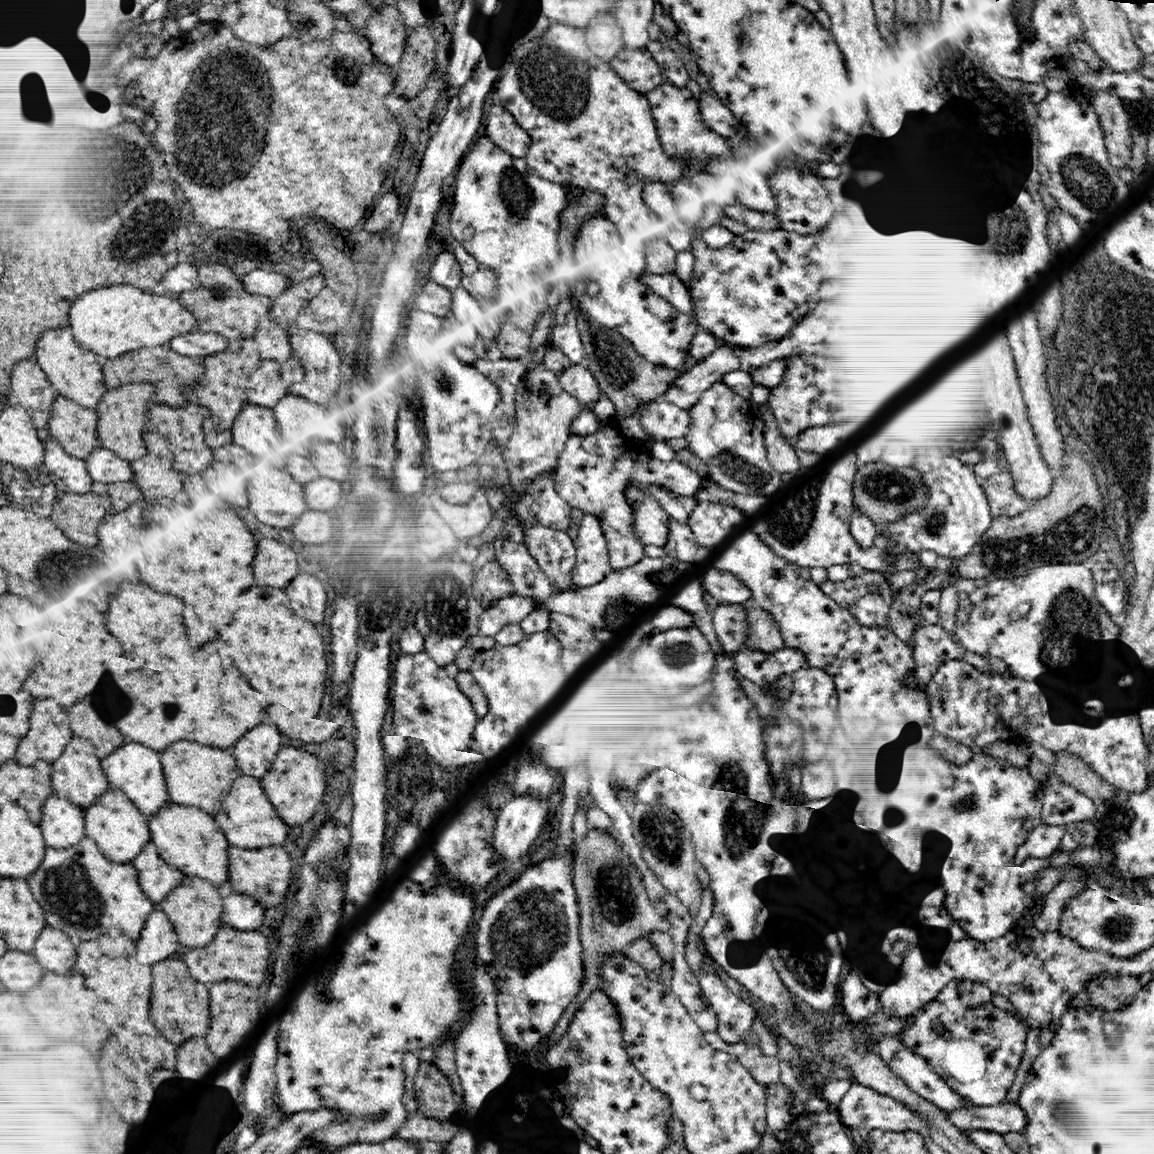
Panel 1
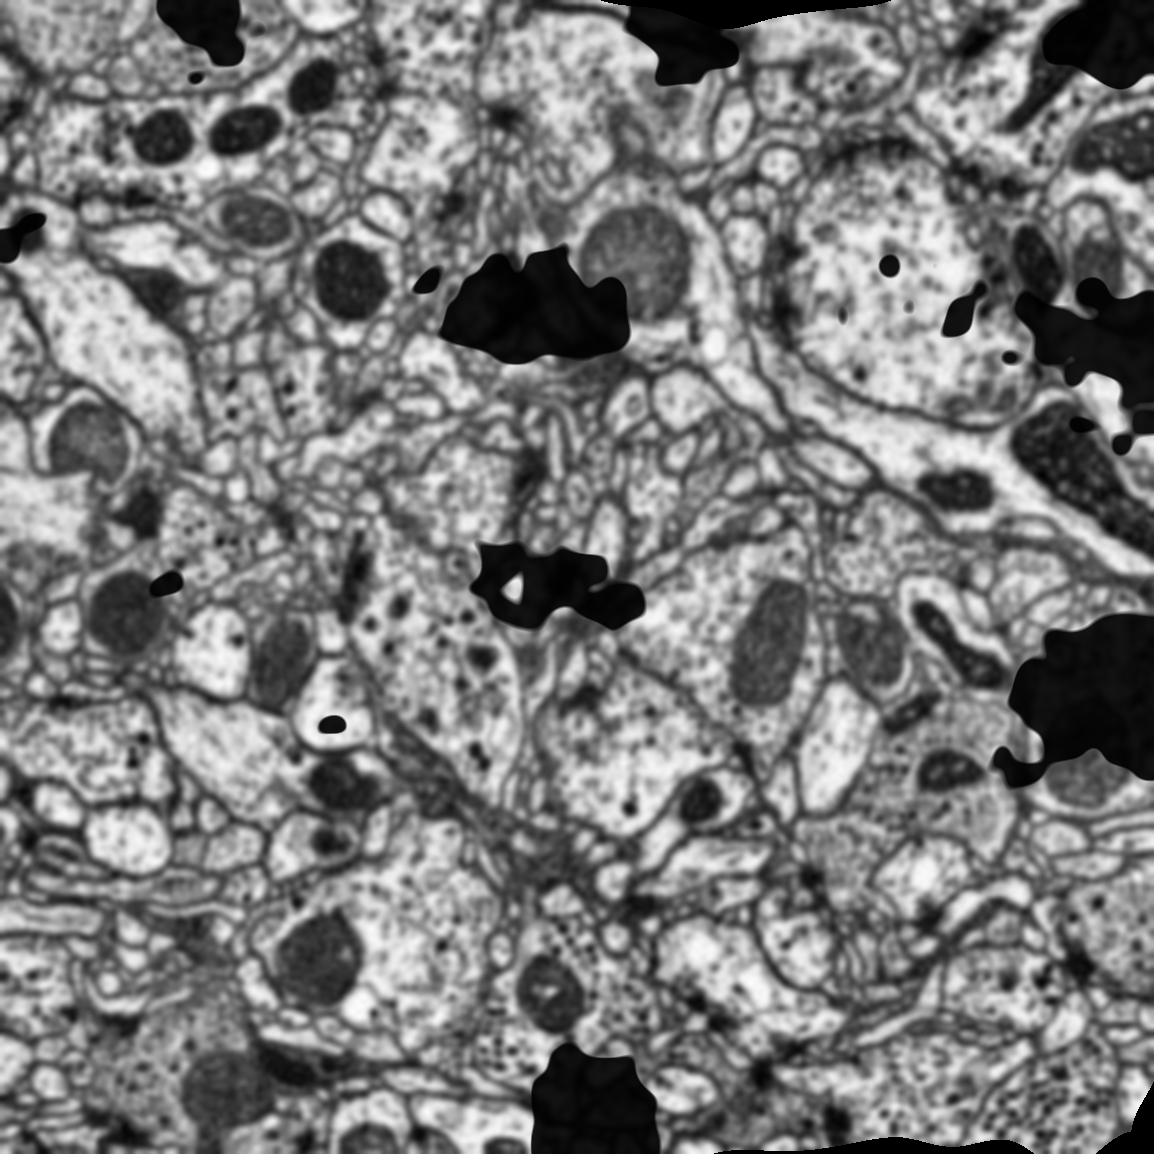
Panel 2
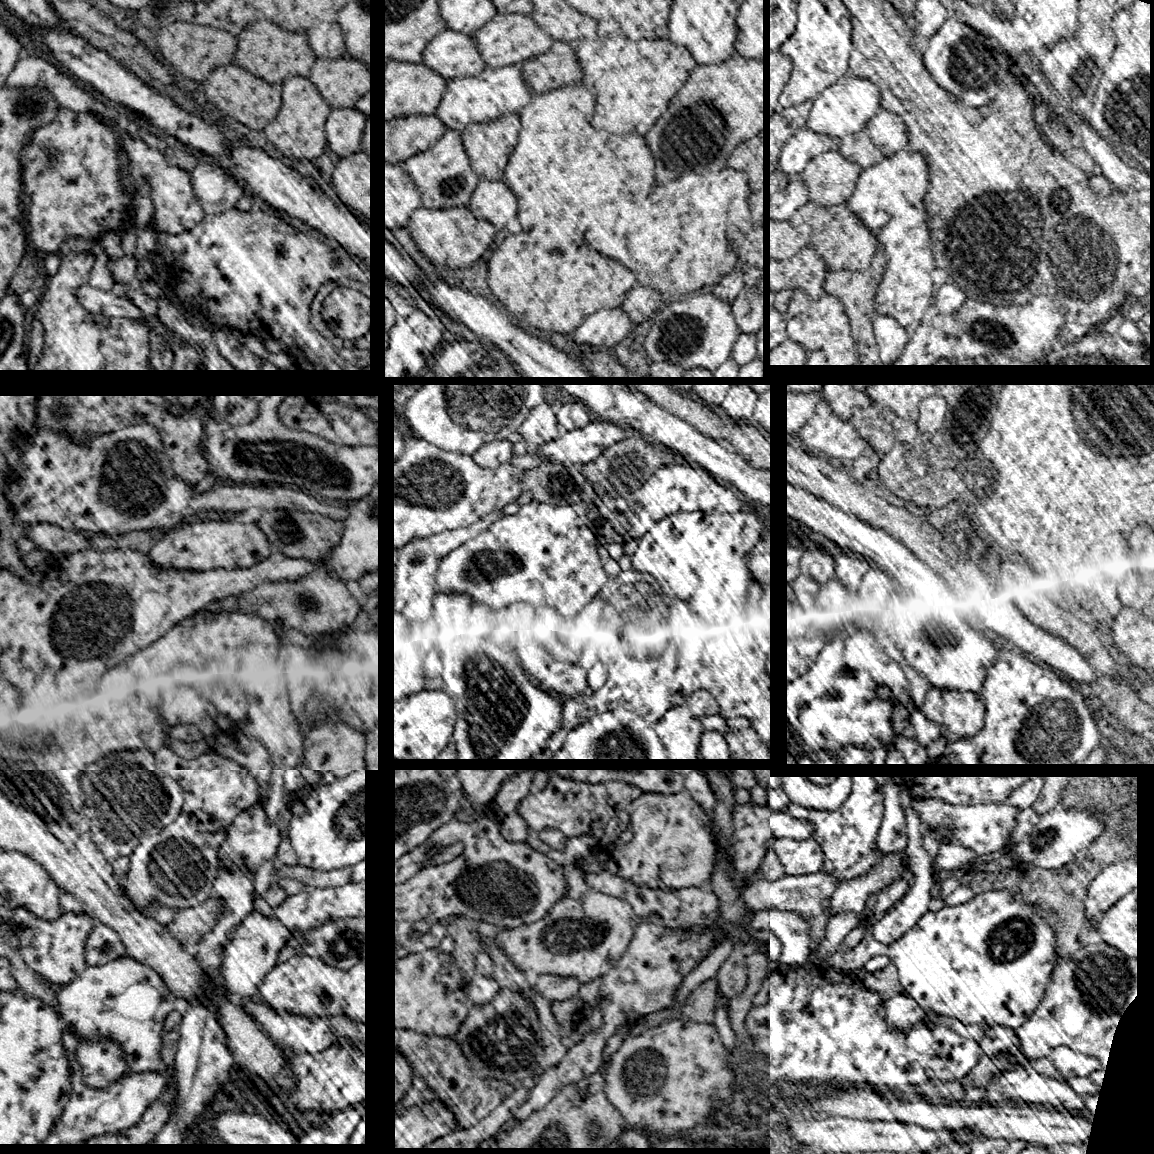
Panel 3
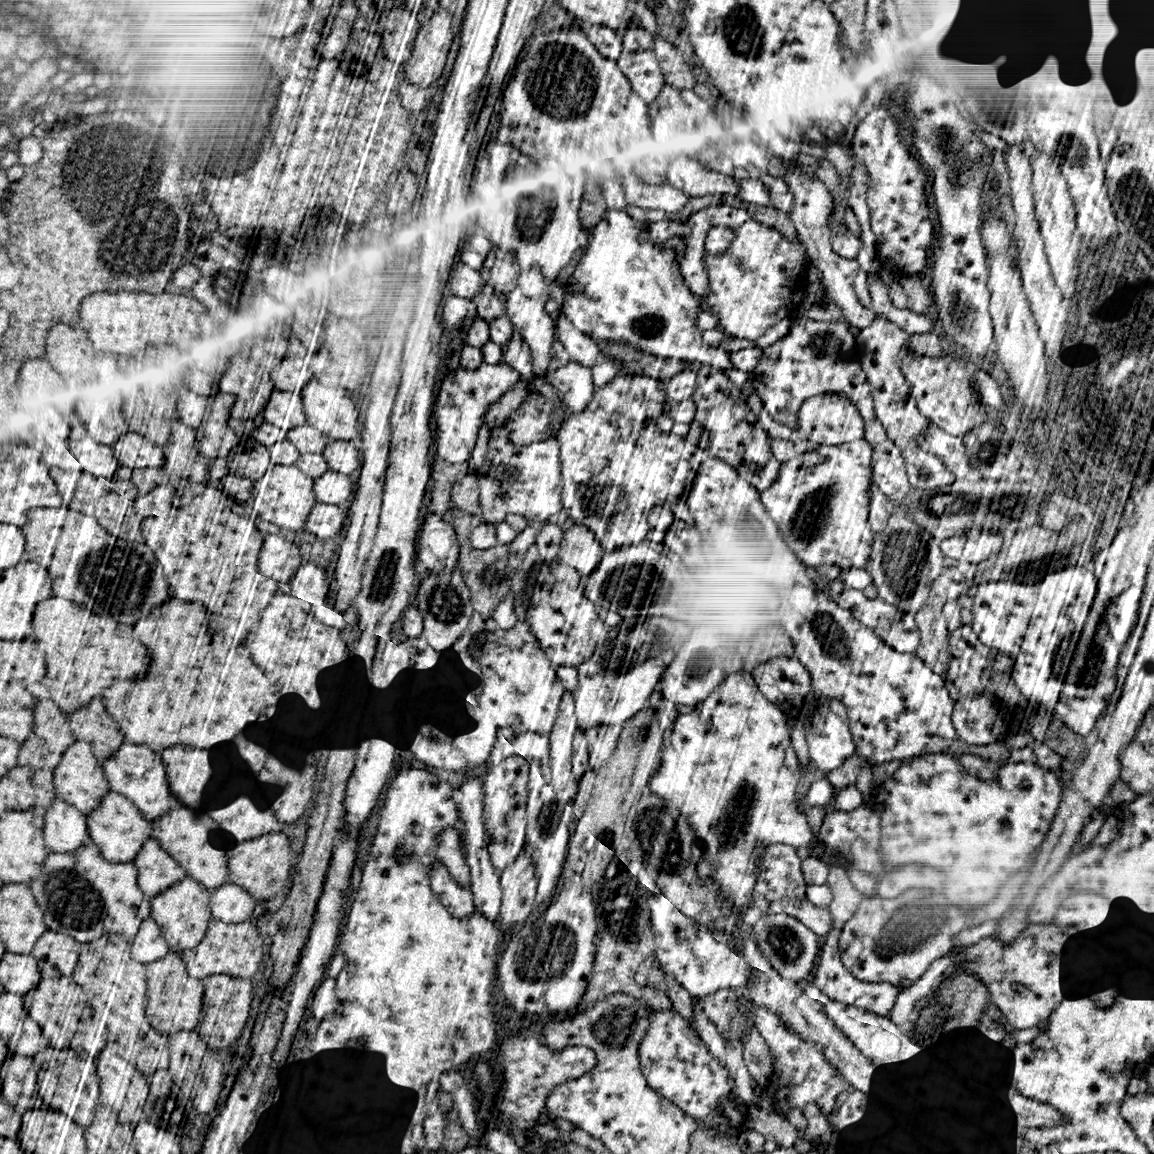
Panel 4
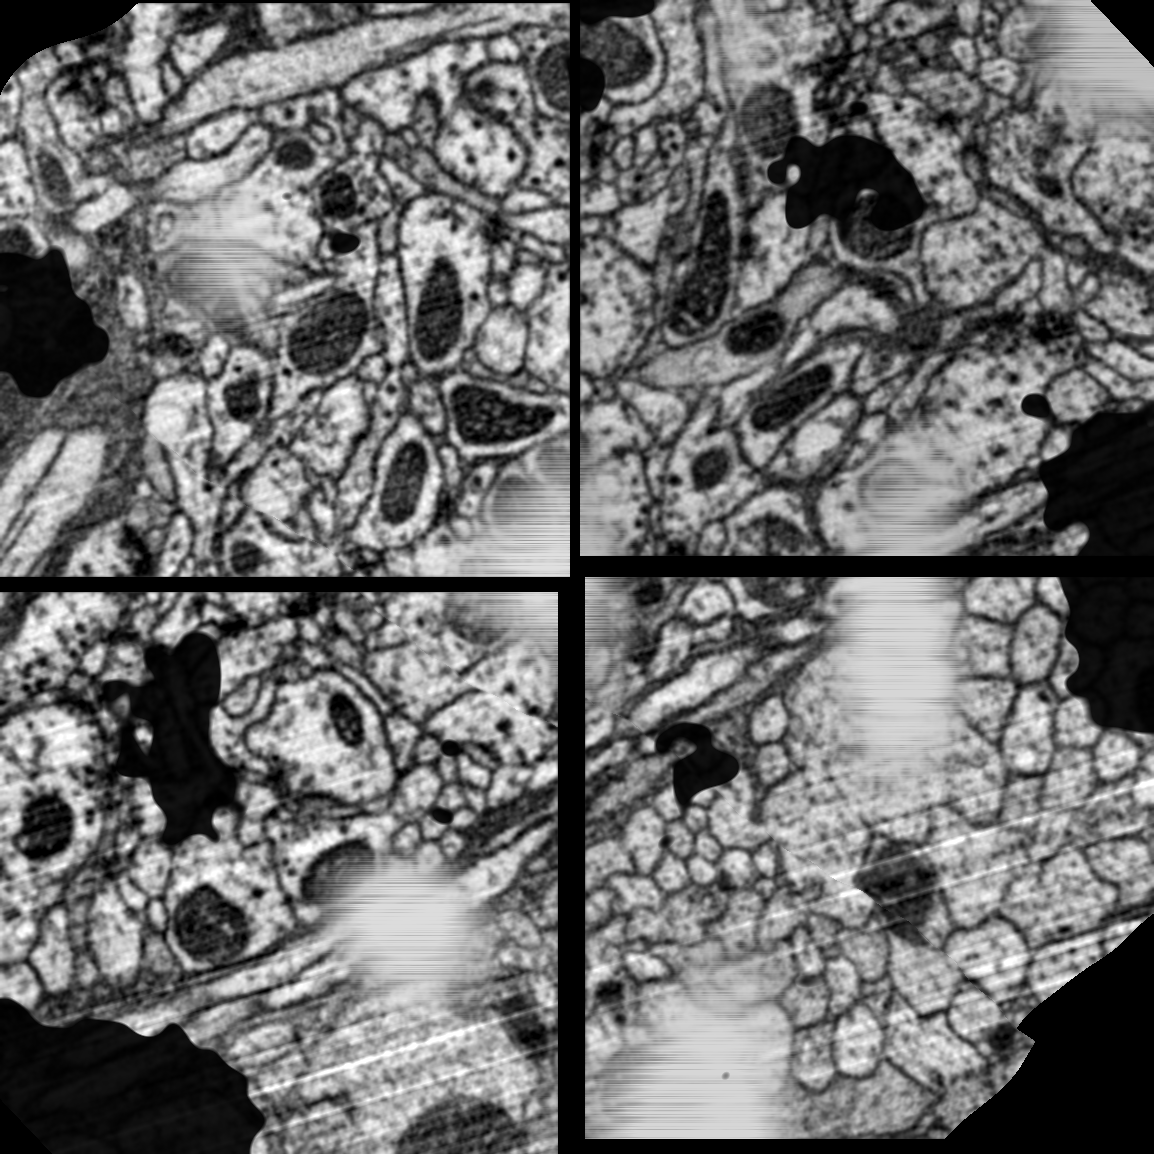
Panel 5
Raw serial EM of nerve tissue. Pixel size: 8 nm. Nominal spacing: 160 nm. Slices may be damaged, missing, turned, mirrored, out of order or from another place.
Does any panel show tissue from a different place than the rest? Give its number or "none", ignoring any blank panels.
2

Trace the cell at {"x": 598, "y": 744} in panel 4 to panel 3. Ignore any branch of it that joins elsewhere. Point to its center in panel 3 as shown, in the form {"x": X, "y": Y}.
{"x": 414, "y": 581}

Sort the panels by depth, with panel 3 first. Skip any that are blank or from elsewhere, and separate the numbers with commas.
3, 5, 4, 1

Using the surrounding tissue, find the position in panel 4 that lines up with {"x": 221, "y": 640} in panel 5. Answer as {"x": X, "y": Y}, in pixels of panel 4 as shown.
{"x": 784, "y": 287}

